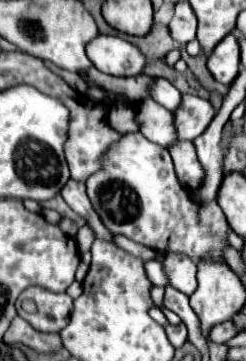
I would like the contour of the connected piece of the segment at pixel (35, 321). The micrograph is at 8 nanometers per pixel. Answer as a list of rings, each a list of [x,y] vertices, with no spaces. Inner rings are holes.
[[[28,287],[18,297],[16,307],[18,307],[18,315],[24,317],[34,329],[46,331],[46,333],[58,333],[70,321],[74,299],[68,293],[54,293],[44,287]],[[24,299],[32,299],[36,303],[34,313],[28,313],[22,309]]]

